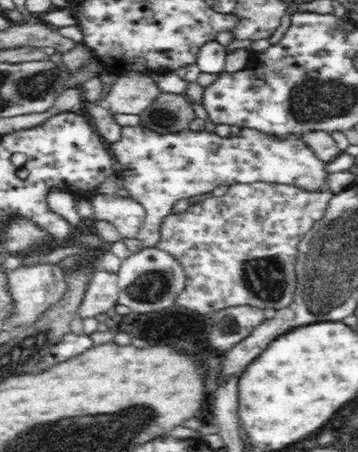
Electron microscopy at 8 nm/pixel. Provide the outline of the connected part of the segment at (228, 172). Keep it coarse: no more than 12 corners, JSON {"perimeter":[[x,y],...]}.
{"perimeter":[[124,127],[112,143],[146,248],[178,200],[234,183],[329,192],[298,137]]}

